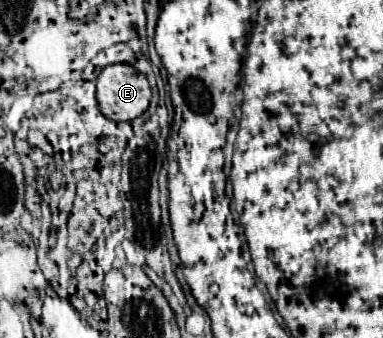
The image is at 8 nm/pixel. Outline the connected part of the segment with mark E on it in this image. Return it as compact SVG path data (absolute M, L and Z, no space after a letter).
M108 65L98 75L96 99L106 119L132 121L148 109L150 85L148 79L132 65Z

